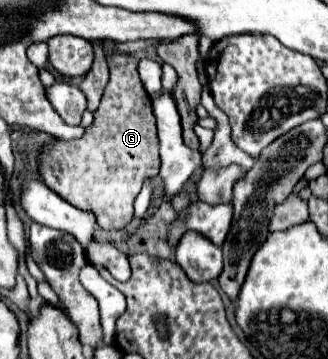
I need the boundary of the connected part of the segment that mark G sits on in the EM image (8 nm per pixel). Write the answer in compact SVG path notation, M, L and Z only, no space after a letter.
M112 42L104 44L110 80L104 98L94 112L94 124L80 140L58 140L46 146L40 156L40 176L44 184L76 208L92 210L102 230L124 228L134 218L134 200L146 178L154 178L160 168L156 120L152 100L138 76L138 58L112 52Z

